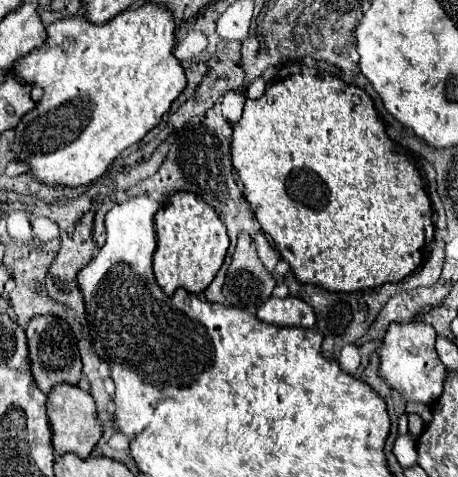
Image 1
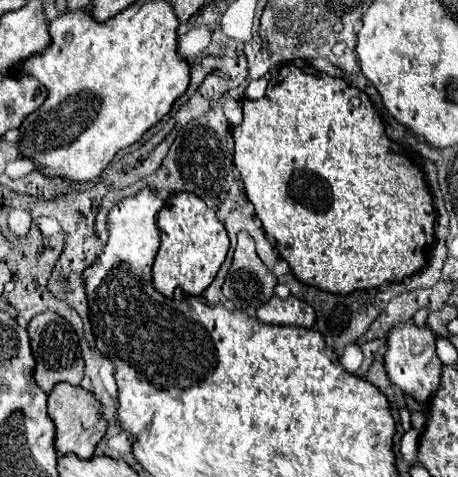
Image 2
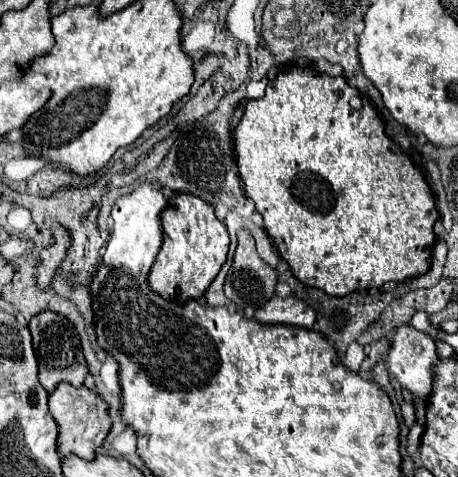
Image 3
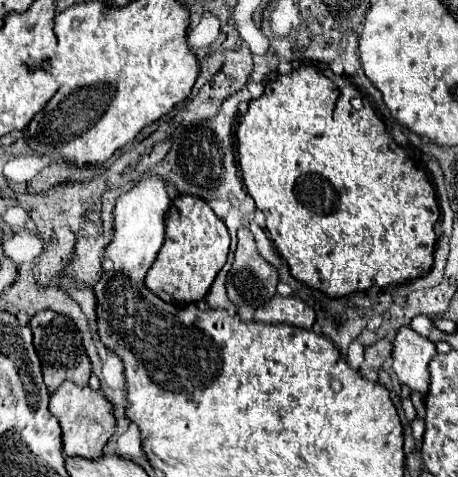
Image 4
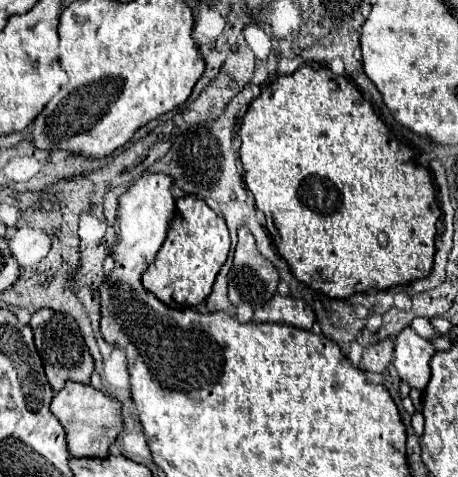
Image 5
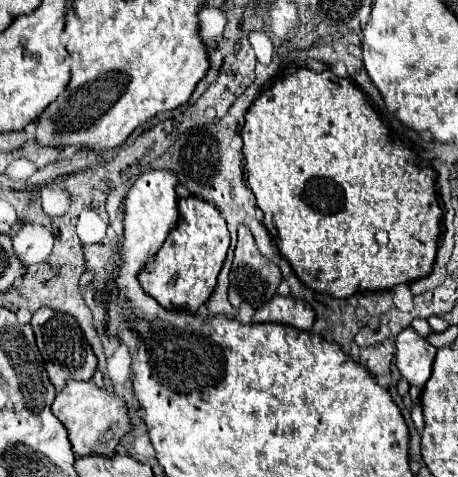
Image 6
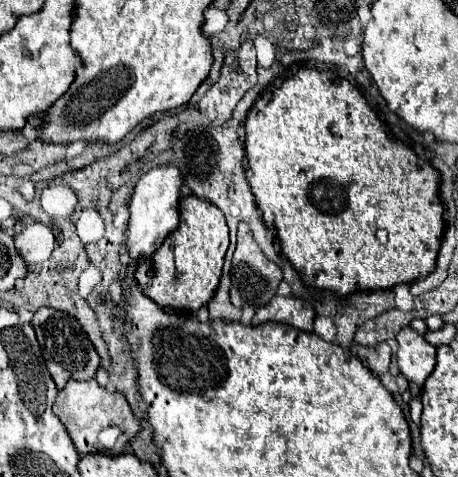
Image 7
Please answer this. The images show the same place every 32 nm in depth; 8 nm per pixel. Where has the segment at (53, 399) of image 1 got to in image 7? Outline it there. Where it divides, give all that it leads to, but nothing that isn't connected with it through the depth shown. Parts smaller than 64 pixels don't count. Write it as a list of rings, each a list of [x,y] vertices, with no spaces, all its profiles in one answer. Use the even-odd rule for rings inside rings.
[[[94,378],[88,382],[78,382],[78,380],[70,380],[66,384],[66,388],[62,388],[58,392],[58,398],[54,402],[54,414],[58,416],[58,420],[64,424],[66,432],[70,434],[76,450],[86,456],[86,454],[94,454],[94,452],[106,452],[106,454],[120,454],[124,450],[124,446],[140,432],[140,420],[134,416],[128,400],[124,394],[120,392],[112,392],[102,388]],[[106,426],[118,426],[122,430],[122,436],[118,438],[118,446],[112,450],[106,450],[100,446],[98,442],[98,434],[102,428]]]

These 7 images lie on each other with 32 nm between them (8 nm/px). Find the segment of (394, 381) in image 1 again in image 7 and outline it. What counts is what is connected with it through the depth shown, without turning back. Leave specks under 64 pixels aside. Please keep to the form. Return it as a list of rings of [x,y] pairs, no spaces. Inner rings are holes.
[[[410,326],[402,328],[396,340],[398,340],[396,358],[400,372],[410,382],[422,386],[436,364],[436,348],[430,342],[426,342],[422,334],[414,332]]]

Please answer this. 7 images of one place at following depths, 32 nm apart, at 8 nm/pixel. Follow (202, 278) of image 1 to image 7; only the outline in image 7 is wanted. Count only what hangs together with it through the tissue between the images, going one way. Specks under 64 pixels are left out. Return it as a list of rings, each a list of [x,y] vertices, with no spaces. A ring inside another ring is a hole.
[[[186,196],[180,200],[178,228],[170,232],[152,254],[154,262],[138,262],[134,278],[144,296],[152,298],[160,308],[196,314],[200,306],[208,304],[218,288],[228,244],[228,226],[222,210],[208,200]]]

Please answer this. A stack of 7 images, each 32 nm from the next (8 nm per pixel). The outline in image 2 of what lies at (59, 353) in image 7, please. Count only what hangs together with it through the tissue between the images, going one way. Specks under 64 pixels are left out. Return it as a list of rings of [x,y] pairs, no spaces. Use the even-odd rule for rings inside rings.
[[[44,312],[30,320],[28,332],[32,340],[32,352],[36,358],[36,382],[44,388],[44,392],[50,394],[52,388],[60,382],[80,386],[84,376],[84,360],[82,360],[78,336],[72,324],[54,312]]]

